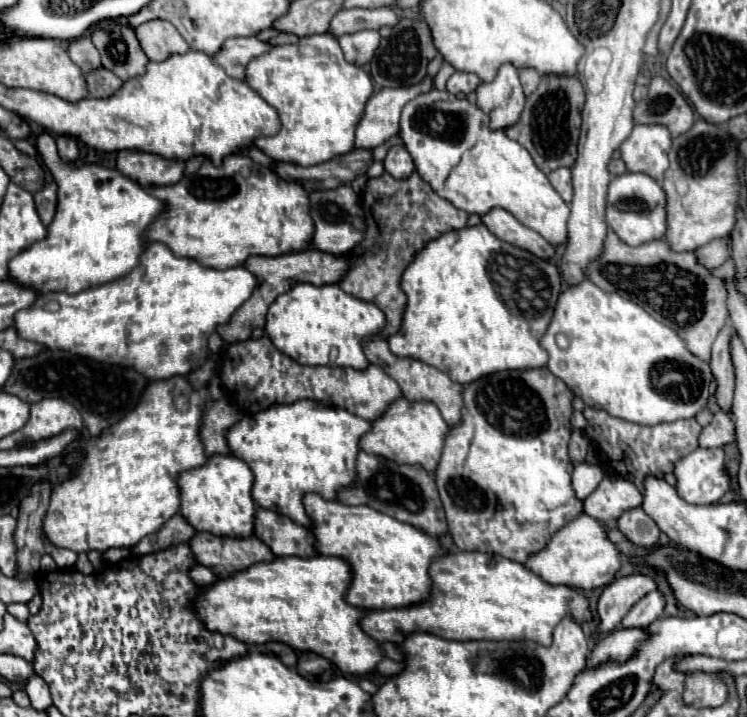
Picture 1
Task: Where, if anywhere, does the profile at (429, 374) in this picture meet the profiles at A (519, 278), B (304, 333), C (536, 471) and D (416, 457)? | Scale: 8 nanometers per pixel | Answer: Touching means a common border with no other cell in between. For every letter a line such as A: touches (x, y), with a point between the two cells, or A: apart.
A: touches (423, 362)
B: touches (363, 347)
C: touches (461, 409)
D: touches (434, 405)

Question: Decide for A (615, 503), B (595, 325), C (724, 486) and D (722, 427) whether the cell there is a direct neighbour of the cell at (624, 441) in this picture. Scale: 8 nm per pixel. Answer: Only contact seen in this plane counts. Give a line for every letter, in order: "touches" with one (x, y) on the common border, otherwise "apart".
A: touches (628, 481)
B: touches (633, 421)
C: touches (683, 457)
D: touches (699, 435)

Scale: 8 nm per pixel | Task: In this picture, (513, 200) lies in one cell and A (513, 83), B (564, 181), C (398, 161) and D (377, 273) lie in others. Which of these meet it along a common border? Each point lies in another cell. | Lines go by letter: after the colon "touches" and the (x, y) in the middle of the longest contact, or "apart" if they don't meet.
A: touches (489, 119)
B: touches (556, 190)
C: touches (410, 155)
D: touches (439, 195)

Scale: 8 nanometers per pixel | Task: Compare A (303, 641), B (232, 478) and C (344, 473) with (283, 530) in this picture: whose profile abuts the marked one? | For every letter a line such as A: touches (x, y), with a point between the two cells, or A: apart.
A: touches (297, 556)
B: touches (254, 520)
C: touches (284, 515)

